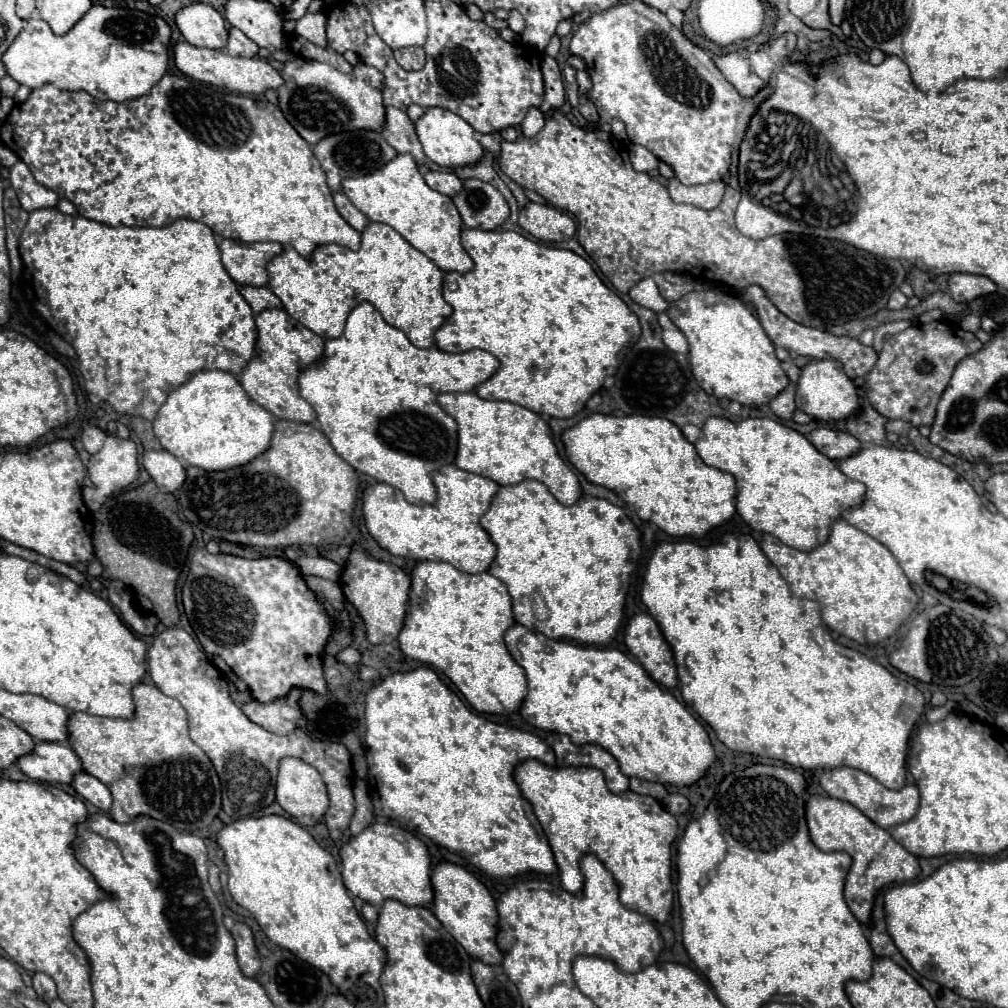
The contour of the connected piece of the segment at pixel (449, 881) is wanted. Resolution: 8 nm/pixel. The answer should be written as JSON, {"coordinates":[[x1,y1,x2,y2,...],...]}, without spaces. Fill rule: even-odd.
{"coordinates":[[451,862,437,864,431,874,431,882,435,890,433,914,445,926,445,930,467,950,471,958,477,958,483,964,501,964,503,954,495,942,499,916,496,901,493,900,486,886,479,882,471,872]]}

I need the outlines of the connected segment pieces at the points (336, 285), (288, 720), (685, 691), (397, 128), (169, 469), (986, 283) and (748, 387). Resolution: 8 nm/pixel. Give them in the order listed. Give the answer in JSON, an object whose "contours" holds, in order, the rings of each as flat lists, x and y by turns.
{"contours":[[[371,222,361,232,361,248,357,252,339,246,339,244,323,244,319,246,311,258,303,258,297,250,285,248,283,254,275,256,269,266,269,288,281,298,283,308,289,316,297,318,305,328,313,330,323,338,339,338,343,334,345,320,349,312,361,302,371,302,387,324,403,330,407,338,417,348,431,348,435,344,435,332,451,316,453,308,443,300,443,272,417,248,413,248,399,232,381,222]],[[293,688,285,698,279,698,269,704,251,700,243,706,243,712,249,720,273,734,289,734,297,728,297,720,303,716,299,708,299,698,301,688]],[[727,534,719,544,713,546,699,546,695,542,683,540,683,542,663,542,655,548,647,572,643,578,643,590,641,600,649,608,649,614,657,620,663,636,673,648,675,662,677,662,677,674,681,684,681,696,685,704,695,708,695,712,715,730,717,738,731,750,747,752,753,756,761,756,781,760,791,764,795,768,839,768,839,766,851,766,857,770,863,770,877,778,883,786,891,790,899,790,906,783,905,758,909,749,909,738,917,721,925,712,926,702,922,693,913,684,907,682,907,704,905,704,905,680,897,680,885,666,881,666,874,659,863,656,857,650,839,646,829,632,825,630,821,622,821,610,815,600,805,598,793,598,789,592,787,582,781,578,779,570,765,558,759,544,751,536,743,534]],[[389,106,387,116,385,116,385,128,383,128,383,138,401,154,411,154,417,164,425,164,427,158,423,154,421,142,415,134,415,124,409,120,409,116,399,110]],[[145,450,143,454,143,466,151,474,151,478,157,482,161,492,175,492,183,486,187,472,183,464,169,454,167,450]],[[951,274,949,276,949,292,951,292,951,298,957,302,973,300,977,296,991,294,995,290,997,290,995,282,985,276,977,276,977,274]],[[715,290,689,292,669,304,667,316,685,334,691,350,689,362,693,376,707,394,757,407,771,402,787,388,789,378,775,356,773,342,739,298]]]}

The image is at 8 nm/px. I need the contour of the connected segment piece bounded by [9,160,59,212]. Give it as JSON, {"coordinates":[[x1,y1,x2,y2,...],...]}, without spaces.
{"coordinates":[[19,160,15,166,11,166,9,172,11,172,11,178,9,178,11,180,11,186,15,188,23,210,33,212,33,210,51,208,51,206,57,204,59,196,53,190,41,186,33,178,33,174,31,174,31,170,29,170,29,166,25,162]]}

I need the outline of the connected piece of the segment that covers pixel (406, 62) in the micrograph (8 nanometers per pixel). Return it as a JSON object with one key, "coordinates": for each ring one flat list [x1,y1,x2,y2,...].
{"coordinates":[[425,44,423,46,411,46,411,48,399,48,399,50,395,50,395,60,405,70,421,70,425,66,425,53,427,62]]}

